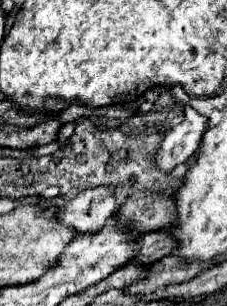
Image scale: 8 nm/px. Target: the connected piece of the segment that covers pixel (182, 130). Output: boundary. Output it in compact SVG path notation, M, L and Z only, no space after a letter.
M184 111L184 121L176 125L162 141L156 163L162 171L172 171L178 163L196 153L200 139L208 129L208 119L198 111Z

